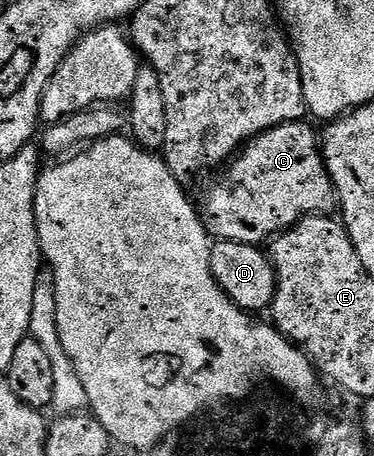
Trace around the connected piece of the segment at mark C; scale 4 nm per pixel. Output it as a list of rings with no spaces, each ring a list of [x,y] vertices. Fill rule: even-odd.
[[[305,123],[281,124],[270,132],[261,133],[240,149],[236,159],[224,169],[225,177],[210,190],[209,197],[205,200],[203,219],[205,231],[210,237],[265,246],[296,226],[302,217],[323,216],[332,213],[332,208],[334,211],[338,207],[339,201],[337,193],[333,191],[333,180],[325,165],[325,157],[321,155],[321,140],[318,133],[317,136],[313,133],[312,126]]]

